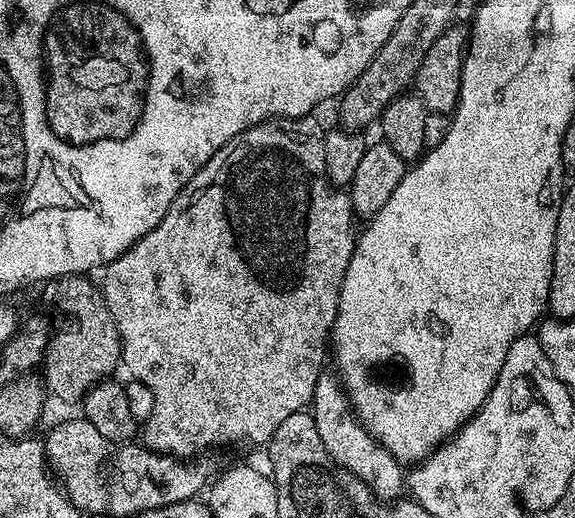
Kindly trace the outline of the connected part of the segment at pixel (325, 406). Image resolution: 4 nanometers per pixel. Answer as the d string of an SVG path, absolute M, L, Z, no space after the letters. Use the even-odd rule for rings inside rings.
M322 373L318 377L318 385L314 385L310 413L314 417L314 425L318 425L318 437L322 437L322 445L326 453L330 453L336 466L363 479L380 499L396 501L405 494L405 468L360 424L356 412L352 410L352 402L344 392L344 384L335 374Z

